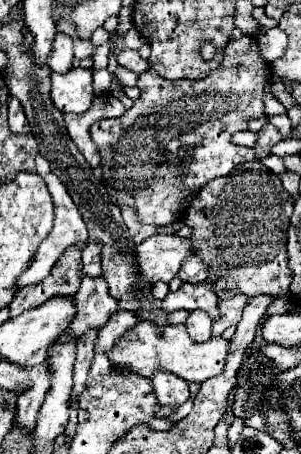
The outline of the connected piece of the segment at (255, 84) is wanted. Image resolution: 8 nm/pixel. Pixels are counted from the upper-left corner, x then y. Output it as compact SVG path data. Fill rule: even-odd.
M249 35L229 41L225 47L223 63L203 79L169 81L159 77L153 69L139 75L137 87L141 91L141 97L135 101L135 105L129 111L125 111L123 117L105 119L103 123L95 123L95 127L91 127L91 137L95 139L103 155L101 169L111 199L115 199L117 205L133 207L141 223L165 227L179 221L191 205L191 201L195 199L195 195L199 193L197 189L201 189L209 179L223 177L239 163L255 159L255 155L251 155L251 149L233 145L231 137L239 131L247 131L247 123L251 119L265 115L263 97L265 85L269 81L271 67L267 61L263 61L263 57L259 55L257 41ZM179 143L195 143L195 159L191 159L191 171L187 171L187 179L183 179L183 183L179 183L179 179L171 175L171 159L175 157L175 147L179 147Z

